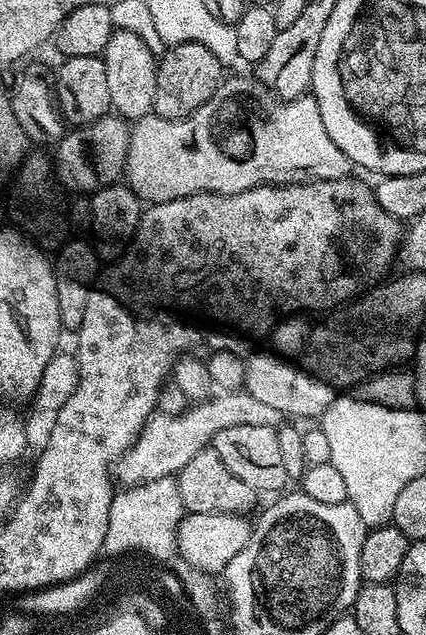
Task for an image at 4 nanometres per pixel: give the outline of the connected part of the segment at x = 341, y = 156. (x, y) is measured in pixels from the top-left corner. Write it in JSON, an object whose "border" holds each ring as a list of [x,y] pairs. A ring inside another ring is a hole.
{"border":[[[234,74],[234,79],[226,78],[211,96],[195,113],[186,119],[161,119],[155,114],[148,114],[132,124],[129,133],[129,152],[125,162],[127,185],[137,194],[138,199],[146,204],[166,203],[182,199],[188,195],[239,195],[244,191],[263,186],[289,186],[292,176],[299,175],[299,183],[346,178],[351,170],[349,159],[324,128],[319,105],[312,94],[306,93],[298,99],[279,99],[272,90],[255,77]],[[233,93],[233,105],[237,117],[243,117],[241,127],[237,129],[237,145],[223,151],[213,149],[213,109],[219,107],[225,95]]]}

